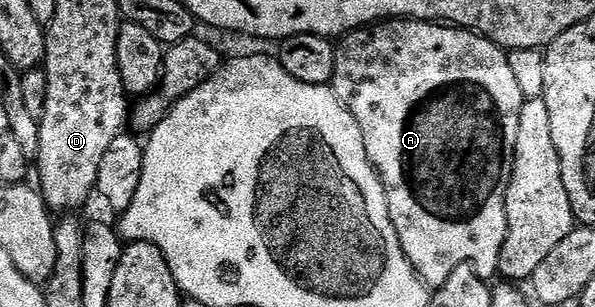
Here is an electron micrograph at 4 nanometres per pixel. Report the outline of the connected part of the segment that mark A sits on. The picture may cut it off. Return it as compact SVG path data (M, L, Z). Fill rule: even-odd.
M386 19L380 23L352 29L340 38L336 51L335 71L331 82L333 94L345 104L347 111L351 111L351 115L355 115L355 123L359 123L359 131L363 131L363 147L367 147L369 161L376 169L377 176L381 178L385 188L387 207L391 215L391 223L395 227L395 235L399 235L403 255L407 255L411 267L421 278L421 282L430 290L436 291L443 283L447 283L447 279L451 279L451 271L455 271L455 267L460 265L470 265L475 275L480 277L496 278L499 255L503 251L503 243L507 235L505 196L513 170L515 135L519 131L519 111L526 101L523 91L519 91L515 74L511 71L509 53L474 30L454 27L448 23L412 19Z

